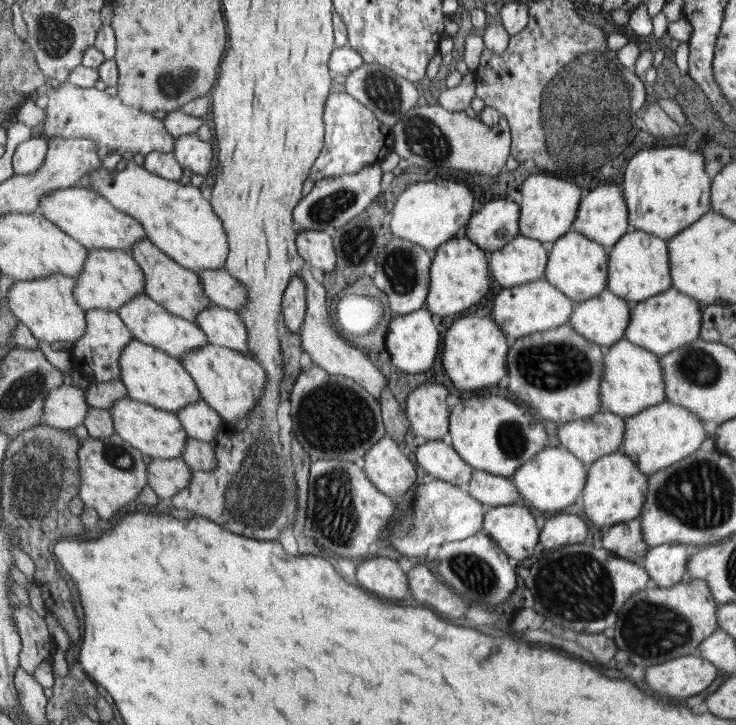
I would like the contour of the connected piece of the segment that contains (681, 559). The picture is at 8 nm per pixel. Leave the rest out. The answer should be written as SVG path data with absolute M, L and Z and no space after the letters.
M680 543L662 544L650 548L642 562L646 572L653 577L658 587L666 588L678 584L686 572L688 545Z

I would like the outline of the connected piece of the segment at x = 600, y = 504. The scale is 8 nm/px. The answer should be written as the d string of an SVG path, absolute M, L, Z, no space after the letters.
M619 450L601 457L588 467L588 478L579 508L586 512L586 518L596 526L626 523L639 518L648 499L648 490L648 475L642 473L634 460L630 460L629 456Z

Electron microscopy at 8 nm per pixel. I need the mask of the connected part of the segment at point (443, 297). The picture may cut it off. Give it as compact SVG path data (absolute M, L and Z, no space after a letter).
M464 234L442 244L434 252L433 266L430 271L430 294L425 300L425 308L435 315L450 316L482 304L486 294L496 284L490 274L490 251L480 248Z

